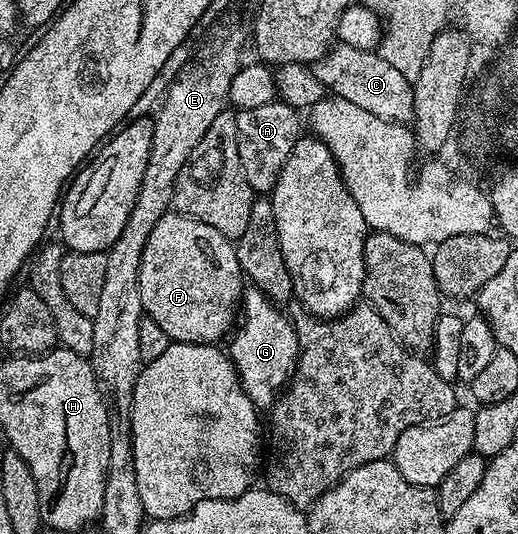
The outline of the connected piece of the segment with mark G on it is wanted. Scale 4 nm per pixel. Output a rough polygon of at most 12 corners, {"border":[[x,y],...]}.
{"border":[[246,287],[227,355],[261,410],[301,354],[292,319]]}

